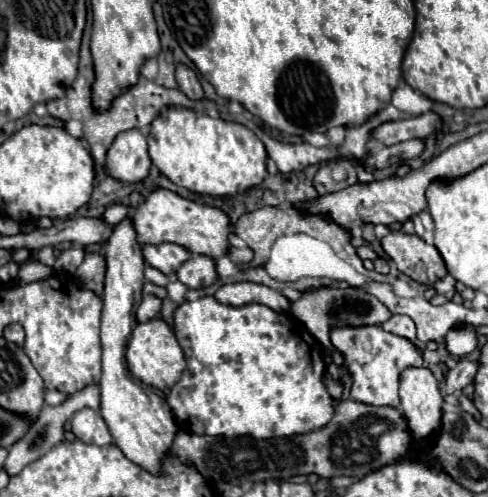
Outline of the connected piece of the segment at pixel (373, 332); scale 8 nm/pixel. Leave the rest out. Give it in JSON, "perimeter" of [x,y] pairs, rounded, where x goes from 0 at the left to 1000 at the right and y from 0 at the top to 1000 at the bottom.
{"perimeter":[[[705,658],[680,666],[680,694],[705,706],[713,751],[721,755],[717,799],[754,815],[799,815],[820,819],[816,763],[832,738],[865,734],[865,706],[828,678],[791,670],[783,658]]]}

